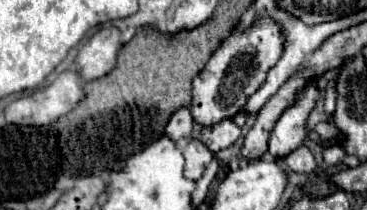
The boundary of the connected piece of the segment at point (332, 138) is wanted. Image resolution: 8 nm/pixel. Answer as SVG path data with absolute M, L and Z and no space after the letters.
M319 122L313 130L319 134L323 148L343 144L343 138L345 138L345 136L343 136L343 132L335 126L335 122Z

